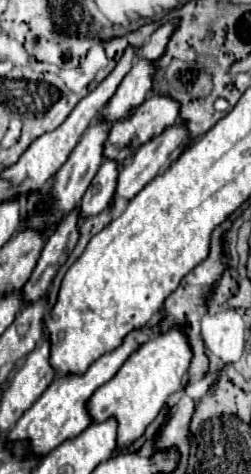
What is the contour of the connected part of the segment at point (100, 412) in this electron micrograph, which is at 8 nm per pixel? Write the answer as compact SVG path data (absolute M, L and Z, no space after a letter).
M178 324L172 326L168 332L156 334L148 340L138 352L134 352L118 374L100 386L88 402L88 410L94 422L102 422L110 416L118 418L118 448L132 444L140 438L146 426L158 416L158 412L166 406L168 398L180 390L182 378L188 372L192 360L192 348L186 330Z

